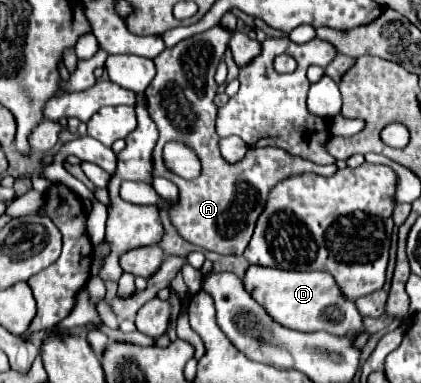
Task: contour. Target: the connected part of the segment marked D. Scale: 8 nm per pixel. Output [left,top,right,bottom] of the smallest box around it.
[243,266,363,336]

